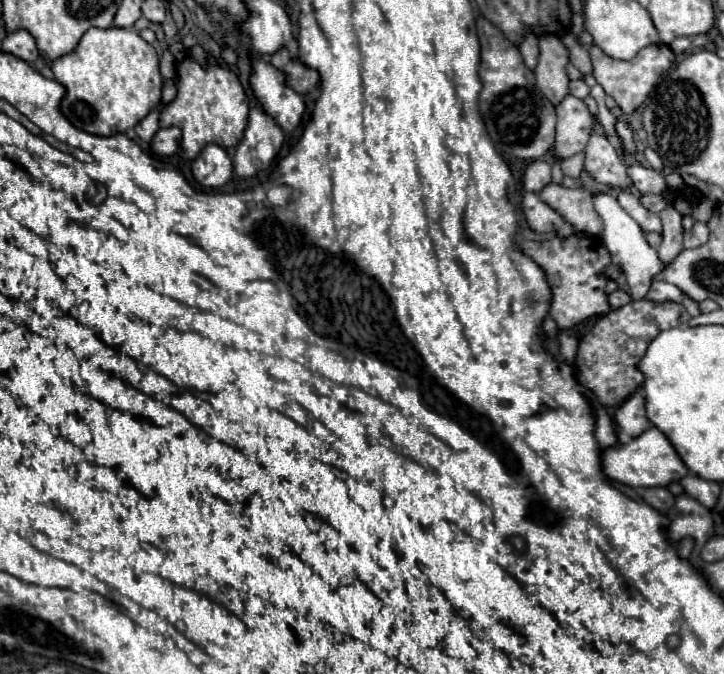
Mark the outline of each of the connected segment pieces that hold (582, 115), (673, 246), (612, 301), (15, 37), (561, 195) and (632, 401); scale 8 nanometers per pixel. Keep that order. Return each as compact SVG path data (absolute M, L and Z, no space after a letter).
M567 94L557 110L557 128L555 144L549 150L549 156L555 160L565 160L585 150L591 132L591 114L583 100Z
M669 206L659 212L659 218L663 222L663 240L657 246L657 256L665 264L671 262L681 250L683 250L683 230L681 230L681 214Z
M615 290L615 292L611 292L611 294L607 296L607 300L609 300L609 306L611 306L611 308L619 308L619 306L631 302L631 296L629 296L627 292L623 292L623 290Z
M19 30L15 34L9 34L3 44L1 44L1 50L7 52L7 54L13 54L21 60L25 60L27 64L33 64L39 56L37 52L37 46L35 46L35 40L31 38L31 34L27 34L25 30Z
M547 184L539 192L539 198L555 212L559 212L575 228L577 234L595 238L601 236L603 222L593 208L595 194L583 188L563 188L559 184Z
M635 392L633 396L629 396L613 414L617 426L629 434L631 438L635 438L637 434L641 434L643 430L649 428L649 420L645 416L645 398L641 392Z

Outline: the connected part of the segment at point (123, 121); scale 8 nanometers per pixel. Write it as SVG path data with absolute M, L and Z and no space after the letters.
M89 28L75 52L51 62L55 80L65 86L61 112L79 130L99 136L127 132L161 100L159 56L151 44L127 28Z

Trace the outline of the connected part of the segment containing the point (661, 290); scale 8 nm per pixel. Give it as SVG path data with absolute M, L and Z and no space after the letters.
M653 282L645 298L651 300L651 302L655 302L655 304L665 304L665 302L677 302L677 304L681 304L683 302L683 292L675 284Z

